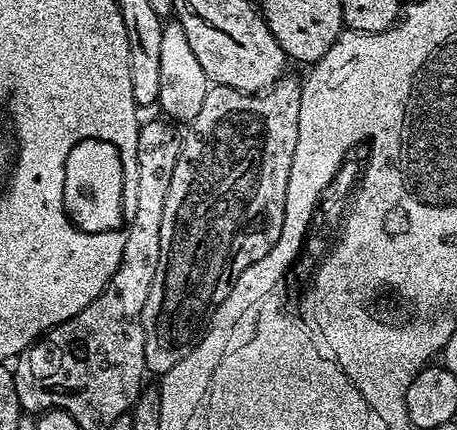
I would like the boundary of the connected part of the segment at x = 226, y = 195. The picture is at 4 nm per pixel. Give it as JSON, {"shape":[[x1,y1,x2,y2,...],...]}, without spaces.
{"shape":[[290,75,282,76,269,89,259,93,240,93,237,89,213,85,207,91,207,99,203,99,203,107,199,115,188,122,189,134,184,134,179,159,175,163,175,171,171,171,171,187,167,190,167,203,163,203,163,231,159,231,159,267,155,267,155,280,151,282,151,292,147,294,147,307,143,307,143,335,145,346,145,368,150,374,164,375,179,363,179,359,187,359,191,351,197,346,197,338,208,326,213,312,227,299,233,281,240,273,247,271,251,263,259,263,271,247,279,239,279,231,283,231,285,218,285,200,287,199,287,179,291,175,291,159,295,159,295,143,299,139,299,99,301,98,302,82,296,81]]}

